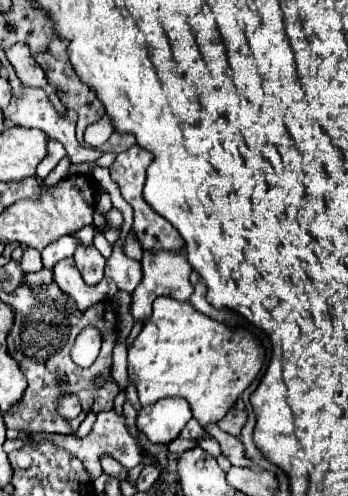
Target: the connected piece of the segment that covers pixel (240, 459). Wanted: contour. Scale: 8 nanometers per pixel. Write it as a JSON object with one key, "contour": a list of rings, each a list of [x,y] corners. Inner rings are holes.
{"contour":[[[217,425],[205,427],[205,431],[219,441],[221,453],[223,453],[233,465],[237,465],[237,467],[251,467],[251,461],[249,461],[249,457],[245,455],[245,449],[243,449],[243,443],[241,443],[239,437],[233,437],[233,435],[221,431]]]}

